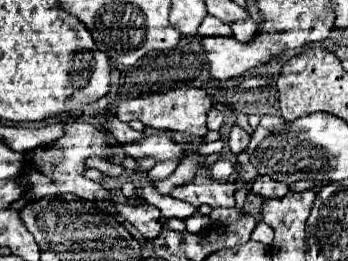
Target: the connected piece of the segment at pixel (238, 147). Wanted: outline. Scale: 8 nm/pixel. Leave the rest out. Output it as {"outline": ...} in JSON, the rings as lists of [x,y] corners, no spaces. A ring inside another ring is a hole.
{"outline":[[[233,126],[231,136],[229,136],[227,142],[229,142],[229,150],[233,154],[241,154],[249,144],[249,134],[245,130],[241,130],[241,126]]]}

